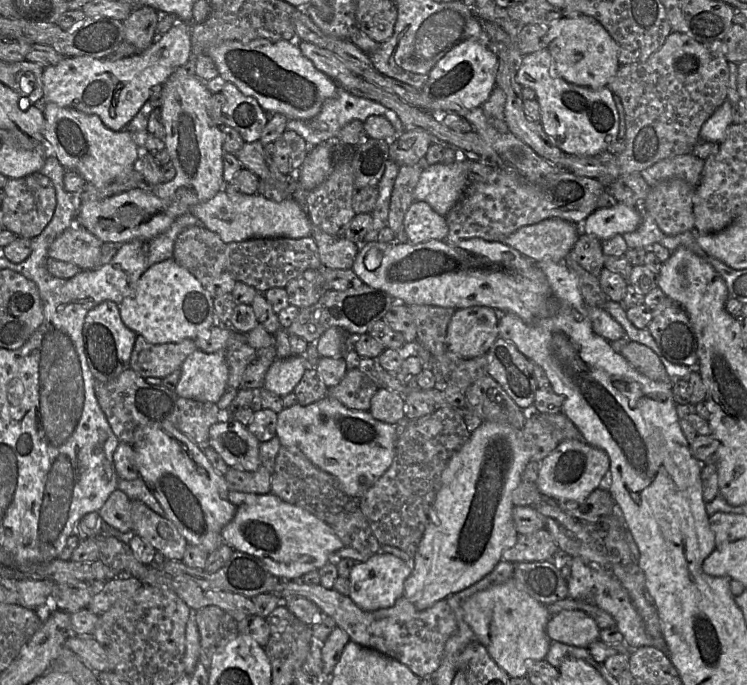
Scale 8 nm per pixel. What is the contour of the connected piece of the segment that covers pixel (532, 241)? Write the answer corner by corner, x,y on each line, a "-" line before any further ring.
550,218
540,221
535,224
523,226
519,228
517,231
512,233
511,235
507,236
502,242
508,246
511,246
518,250
521,254
529,258
534,262
540,262
542,260
552,260
555,262
563,262
565,263
565,259
570,256
570,253
582,232
582,225
581,229
578,227
580,224
573,224
568,221
564,221
558,218

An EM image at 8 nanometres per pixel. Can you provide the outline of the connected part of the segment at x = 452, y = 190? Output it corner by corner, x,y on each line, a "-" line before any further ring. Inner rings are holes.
466,155
453,162
427,165
413,192
413,201
424,201
442,216
453,208
465,191
467,177

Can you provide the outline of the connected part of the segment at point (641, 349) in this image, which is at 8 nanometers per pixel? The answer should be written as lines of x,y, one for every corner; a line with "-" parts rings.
629,340
620,354
628,363
651,380
669,382
670,378
658,355
648,346

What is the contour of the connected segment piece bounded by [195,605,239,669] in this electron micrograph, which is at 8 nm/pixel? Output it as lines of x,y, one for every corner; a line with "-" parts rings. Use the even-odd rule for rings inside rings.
209,605
195,610
200,636
199,661
207,669
214,653
238,634
238,621
218,606

